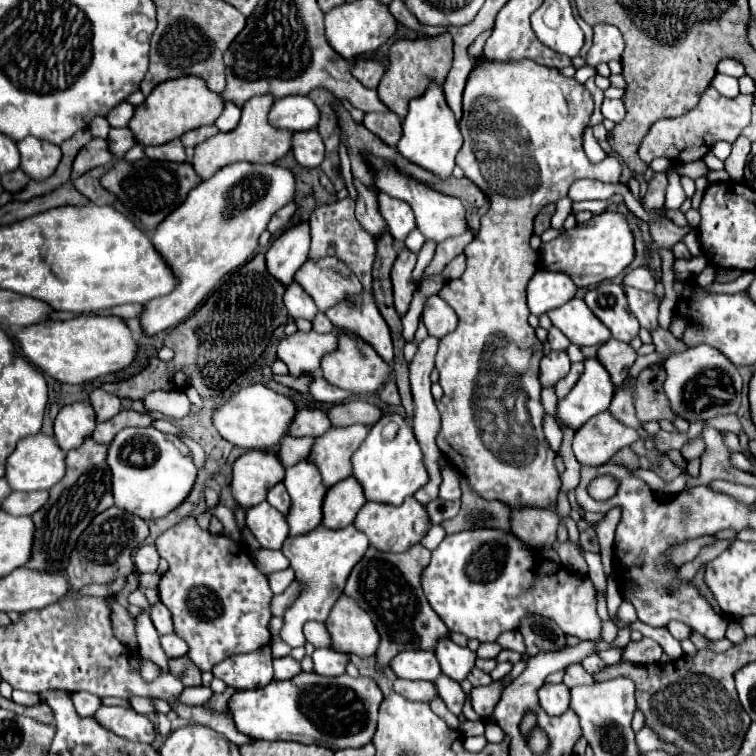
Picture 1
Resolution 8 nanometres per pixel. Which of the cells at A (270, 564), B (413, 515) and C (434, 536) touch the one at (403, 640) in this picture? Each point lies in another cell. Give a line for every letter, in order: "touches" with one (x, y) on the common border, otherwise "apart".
A: touches (353, 567)
B: touches (393, 551)
C: touches (424, 547)

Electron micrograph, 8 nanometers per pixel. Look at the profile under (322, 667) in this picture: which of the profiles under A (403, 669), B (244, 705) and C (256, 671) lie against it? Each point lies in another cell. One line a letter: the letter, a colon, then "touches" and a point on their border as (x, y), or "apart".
A: apart
B: touches (328, 675)
C: apart

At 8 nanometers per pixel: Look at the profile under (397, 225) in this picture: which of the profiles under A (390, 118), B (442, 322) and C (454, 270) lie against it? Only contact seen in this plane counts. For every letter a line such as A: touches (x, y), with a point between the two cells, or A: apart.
A: apart
B: apart
C: apart

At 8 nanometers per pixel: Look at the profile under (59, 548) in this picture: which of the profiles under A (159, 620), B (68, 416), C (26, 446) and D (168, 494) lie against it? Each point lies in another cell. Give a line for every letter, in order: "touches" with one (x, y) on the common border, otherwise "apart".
A: apart
B: touches (80, 445)
C: touches (64, 473)
D: touches (111, 475)

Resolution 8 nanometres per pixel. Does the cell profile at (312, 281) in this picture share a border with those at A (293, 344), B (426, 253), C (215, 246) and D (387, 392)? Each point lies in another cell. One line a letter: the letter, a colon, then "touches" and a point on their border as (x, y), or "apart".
A: apart
B: apart
C: apart
D: apart

